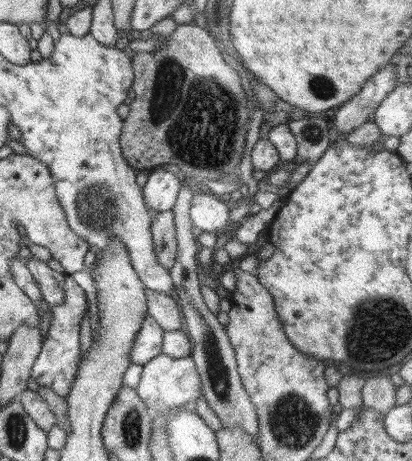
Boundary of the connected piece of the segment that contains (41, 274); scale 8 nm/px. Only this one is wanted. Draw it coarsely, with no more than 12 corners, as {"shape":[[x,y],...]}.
{"shape":[[28,258],[26,266],[50,307],[62,305],[66,274]]}

